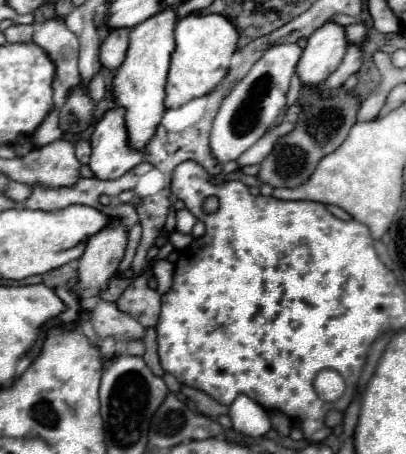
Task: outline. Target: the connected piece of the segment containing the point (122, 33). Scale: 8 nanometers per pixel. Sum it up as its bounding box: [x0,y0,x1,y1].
[99,28,129,70]

